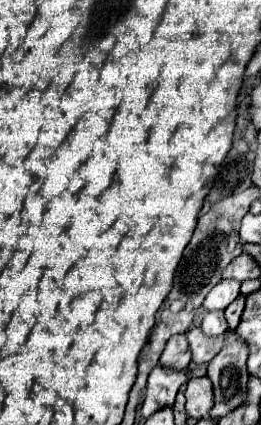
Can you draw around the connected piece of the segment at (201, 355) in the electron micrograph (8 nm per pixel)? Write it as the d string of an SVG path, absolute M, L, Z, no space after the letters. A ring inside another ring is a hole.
M190 328L186 332L186 336L188 336L188 342L190 342L190 350L192 350L192 362L196 362L196 364L208 364L218 354L218 350L222 348L222 342L226 340L228 332L230 330L226 330L218 338L204 338L204 334L202 334L200 328Z

